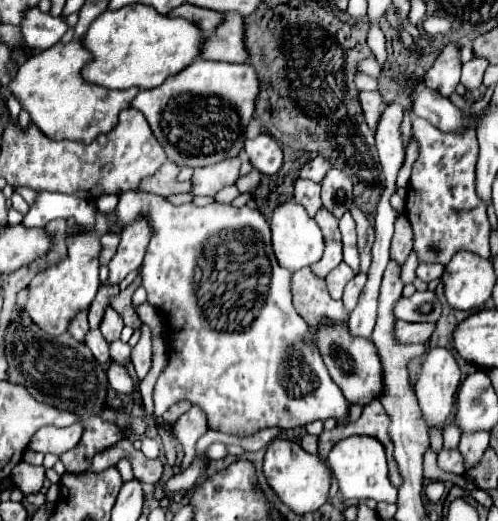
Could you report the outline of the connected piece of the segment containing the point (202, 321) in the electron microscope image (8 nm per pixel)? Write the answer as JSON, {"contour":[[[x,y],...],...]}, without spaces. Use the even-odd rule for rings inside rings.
{"contour":[[[125,192],[119,196],[119,208],[115,208],[115,216],[103,216],[97,212],[95,224],[91,228],[75,224],[71,234],[85,232],[91,236],[103,236],[113,232],[113,228],[123,230],[127,224],[133,224],[139,218],[147,218],[151,222],[151,240],[145,252],[145,266],[141,270],[141,286],[147,290],[147,302],[163,312],[167,326],[171,328],[167,330],[169,364],[161,372],[153,392],[155,418],[161,418],[163,412],[177,400],[189,400],[199,404],[207,414],[209,428],[239,436],[253,434],[255,430],[267,427],[277,427],[282,432],[297,432],[313,420],[325,422],[333,418],[337,424],[349,422],[349,402],[345,400],[339,386],[331,380],[317,348],[313,342],[309,342],[309,328],[305,320],[291,304],[291,272],[275,262],[269,224],[259,210],[249,206],[233,208],[229,204],[209,204],[203,208],[197,208],[195,204],[175,206],[163,196]],[[191,272],[195,272],[195,292],[191,292]],[[291,348],[299,352],[299,360],[303,360],[303,364],[311,368],[311,376],[315,376],[315,388],[311,388],[307,396],[291,396],[291,392],[287,392],[287,384],[283,384],[283,376],[287,376],[287,360],[291,360]]]}

